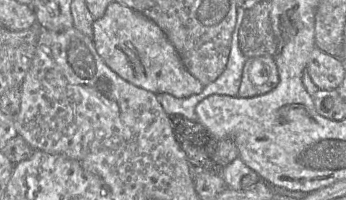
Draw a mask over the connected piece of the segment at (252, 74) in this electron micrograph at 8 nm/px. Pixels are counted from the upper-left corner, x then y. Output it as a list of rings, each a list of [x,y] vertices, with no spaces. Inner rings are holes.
[[[259,56],[248,58],[244,64],[238,97],[249,98],[267,93],[279,83],[274,58]]]

